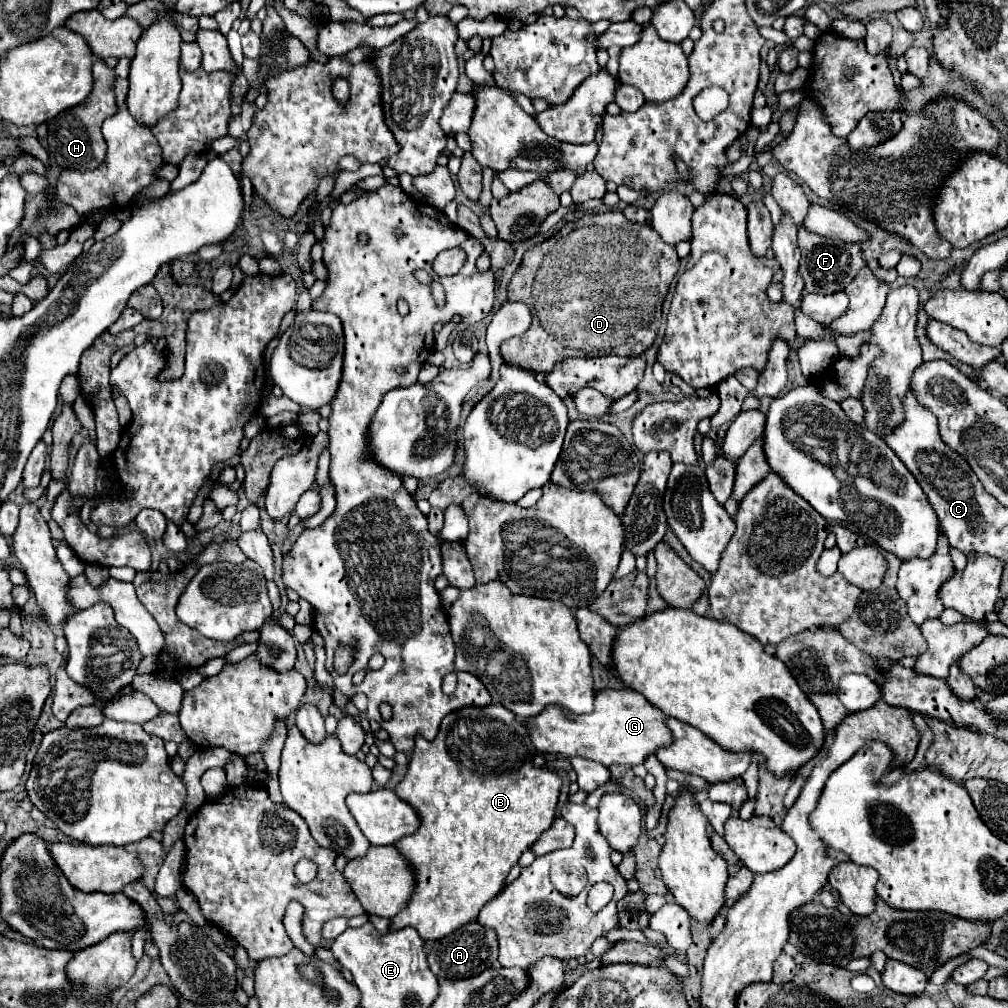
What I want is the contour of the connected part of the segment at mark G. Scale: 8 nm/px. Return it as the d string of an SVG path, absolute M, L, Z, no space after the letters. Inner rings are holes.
M624 687L624 689L596 691L594 711L592 713L576 715L576 713L570 713L568 709L562 709L560 705L548 705L542 713L530 717L524 725L528 729L528 735L530 735L532 743L534 743L534 747L540 753L556 753L556 755L564 755L564 757L584 757L584 759L598 761L598 763L602 763L606 767L610 767L614 763L634 767L634 765L644 763L644 759L648 755L652 755L658 747L670 745L672 735L670 735L668 727L664 725L664 717L666 715L658 707L654 707L644 695L640 695L634 689Z

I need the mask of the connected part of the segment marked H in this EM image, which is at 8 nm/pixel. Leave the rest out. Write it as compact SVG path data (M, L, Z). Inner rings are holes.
M98 59L92 67L92 75L94 75L94 87L90 95L80 105L66 109L48 121L48 153L64 169L90 171L96 169L106 157L106 141L102 137L100 127L106 117L118 111L118 105L114 101L114 87L112 87L114 69L108 67L102 59Z

